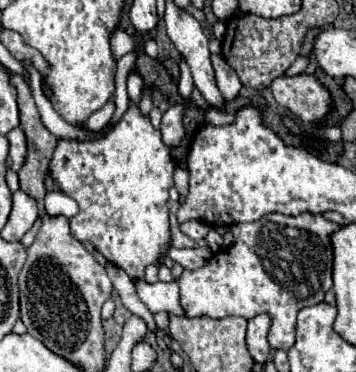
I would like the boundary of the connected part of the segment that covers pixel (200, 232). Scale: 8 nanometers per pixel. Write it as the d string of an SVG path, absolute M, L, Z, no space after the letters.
M186 221L186 223L180 225L180 231L182 231L184 235L188 235L190 239L198 241L198 239L204 239L204 237L208 235L210 227L208 227L206 223L202 223L202 221Z

